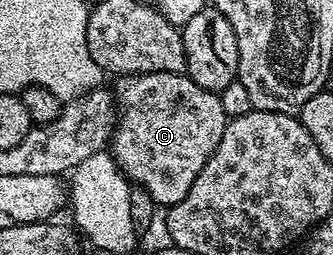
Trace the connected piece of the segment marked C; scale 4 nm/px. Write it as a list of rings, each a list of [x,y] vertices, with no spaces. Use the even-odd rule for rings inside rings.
[[[150,73],[149,75],[122,75],[115,80],[114,98],[118,104],[118,118],[110,140],[110,154],[123,171],[125,178],[135,186],[146,189],[161,208],[173,207],[194,185],[194,177],[202,173],[202,165],[210,161],[218,141],[229,130],[228,114],[222,109],[222,101],[215,91],[194,85],[187,74]]]

